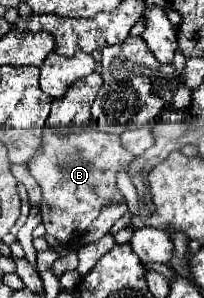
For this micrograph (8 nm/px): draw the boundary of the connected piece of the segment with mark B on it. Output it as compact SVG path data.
M92 72L84 82L76 82L64 98L52 100L52 112L46 122L42 146L26 164L28 172L42 188L40 216L46 226L46 234L54 236L62 244L80 240L104 206L124 202L124 196L116 186L116 174L126 172L134 160L134 156L120 146L120 136L86 130L90 124L90 106L96 100L100 82L100 74Z

